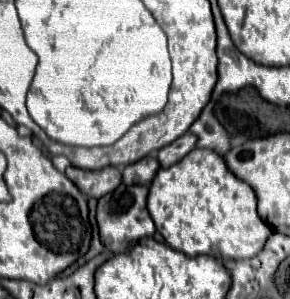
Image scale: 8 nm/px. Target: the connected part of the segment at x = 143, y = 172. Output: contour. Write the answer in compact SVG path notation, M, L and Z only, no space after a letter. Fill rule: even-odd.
M154 154L144 156L142 160L138 160L134 164L128 164L124 168L124 172L122 172L124 174L124 182L126 184L146 184L148 186L152 182L154 174L158 172L158 168L160 168L160 164L158 164Z

